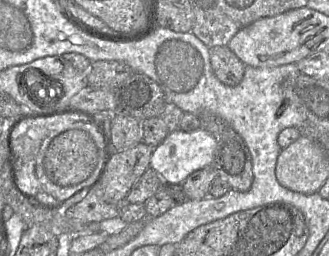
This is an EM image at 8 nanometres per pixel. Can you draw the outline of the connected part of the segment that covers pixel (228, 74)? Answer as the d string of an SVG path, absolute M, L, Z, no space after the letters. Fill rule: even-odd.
M227 46L209 48L209 57L214 74L223 84L236 86L241 82L245 65Z

